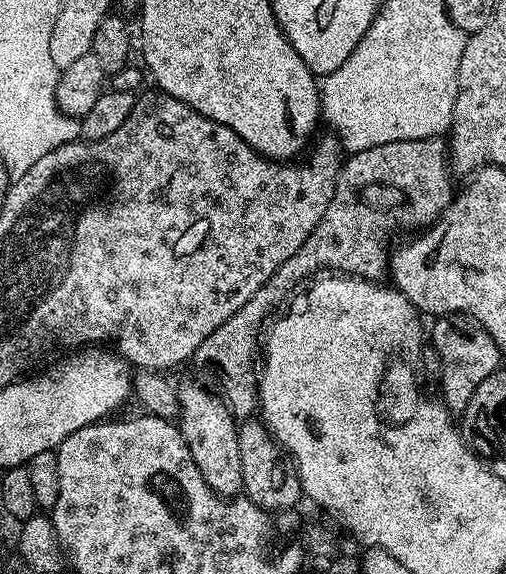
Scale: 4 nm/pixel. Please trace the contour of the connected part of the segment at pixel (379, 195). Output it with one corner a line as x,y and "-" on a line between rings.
442,137
380,143
359,153
351,153
343,160
328,211
324,211
312,235
304,239
304,247
300,247
300,251
281,265
272,279
268,279
268,283
264,283
264,287
244,303
244,307
240,307
240,320
238,317
228,318
212,331
212,335
208,335
208,339
204,339
204,343
200,343
202,353
210,357
208,363
200,365
200,369
210,377
222,377
221,392
235,418
249,418
253,414
250,412
253,409
255,412
259,404
256,354
260,349
260,334
271,320
273,309
285,299
286,292
296,288
305,277
313,278
323,271
363,277
366,281
385,278
388,273
386,244
390,236
405,229
421,231
434,224
452,200
450,177
450,155

